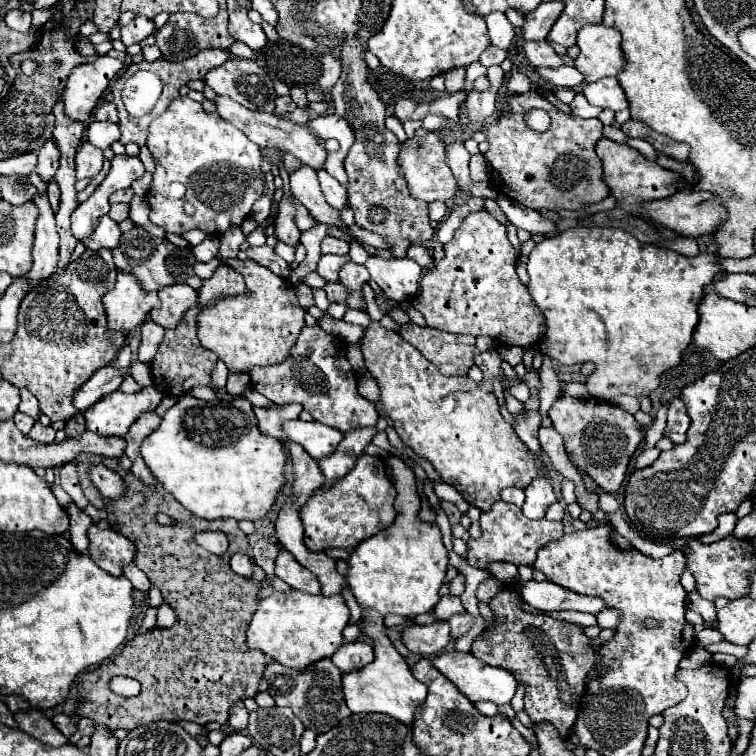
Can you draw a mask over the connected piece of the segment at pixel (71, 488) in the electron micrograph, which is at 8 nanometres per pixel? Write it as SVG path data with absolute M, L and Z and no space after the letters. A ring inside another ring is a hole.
M70 461L66 465L62 465L60 469L60 485L64 487L64 491L72 497L72 501L82 509L86 511L94 523L98 521L106 521L106 511L98 511L94 505L90 505L90 501L84 497L84 491L80 487L80 481L78 481L78 465L76 461Z

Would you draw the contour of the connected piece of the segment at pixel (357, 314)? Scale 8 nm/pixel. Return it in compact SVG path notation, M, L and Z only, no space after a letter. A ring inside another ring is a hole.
M347 308L343 319L348 323L353 323L366 328L368 327L371 318L366 312Z

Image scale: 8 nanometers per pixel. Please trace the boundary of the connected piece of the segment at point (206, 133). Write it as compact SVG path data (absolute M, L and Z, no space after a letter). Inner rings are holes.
M190 97L174 99L168 111L150 125L146 147L156 163L154 181L146 195L152 209L150 221L170 233L182 235L190 229L202 229L206 235L222 235L232 227L240 227L254 201L264 195L266 177L260 167L260 147L218 113L206 115L202 105ZM172 181L188 187L190 203L196 207L194 217L186 217L180 211L180 203L168 201L168 185Z

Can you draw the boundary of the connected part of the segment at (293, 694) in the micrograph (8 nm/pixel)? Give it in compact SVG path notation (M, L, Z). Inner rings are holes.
M330 657L312 663L310 677L306 675L306 671L308 669L304 671L290 669L270 659L262 677L268 681L268 693L274 697L278 707L290 707L306 729L314 729L316 733L326 733L344 717L352 715L352 711L346 707L344 693L342 693L342 671L332 663Z

